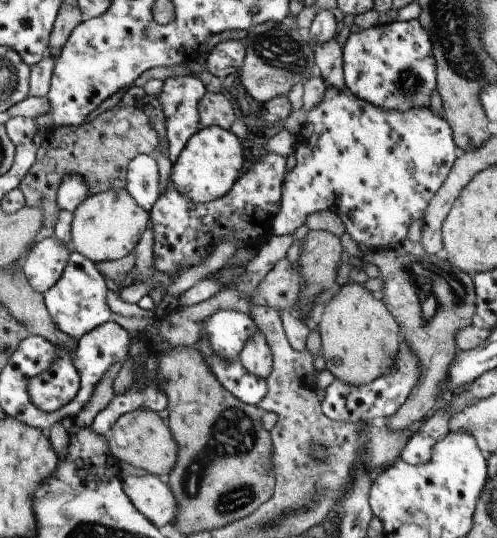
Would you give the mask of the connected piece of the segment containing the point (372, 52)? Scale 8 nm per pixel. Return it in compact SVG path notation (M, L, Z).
M418 19L412 21L393 21L391 23L383 23L376 25L366 30L352 31L342 47L342 57L344 60L344 81L345 86L360 99L366 100L375 106L380 106L386 109L395 109L401 112L406 112L411 108L427 107L431 92L436 88L436 60L434 50L428 32L419 24Z

